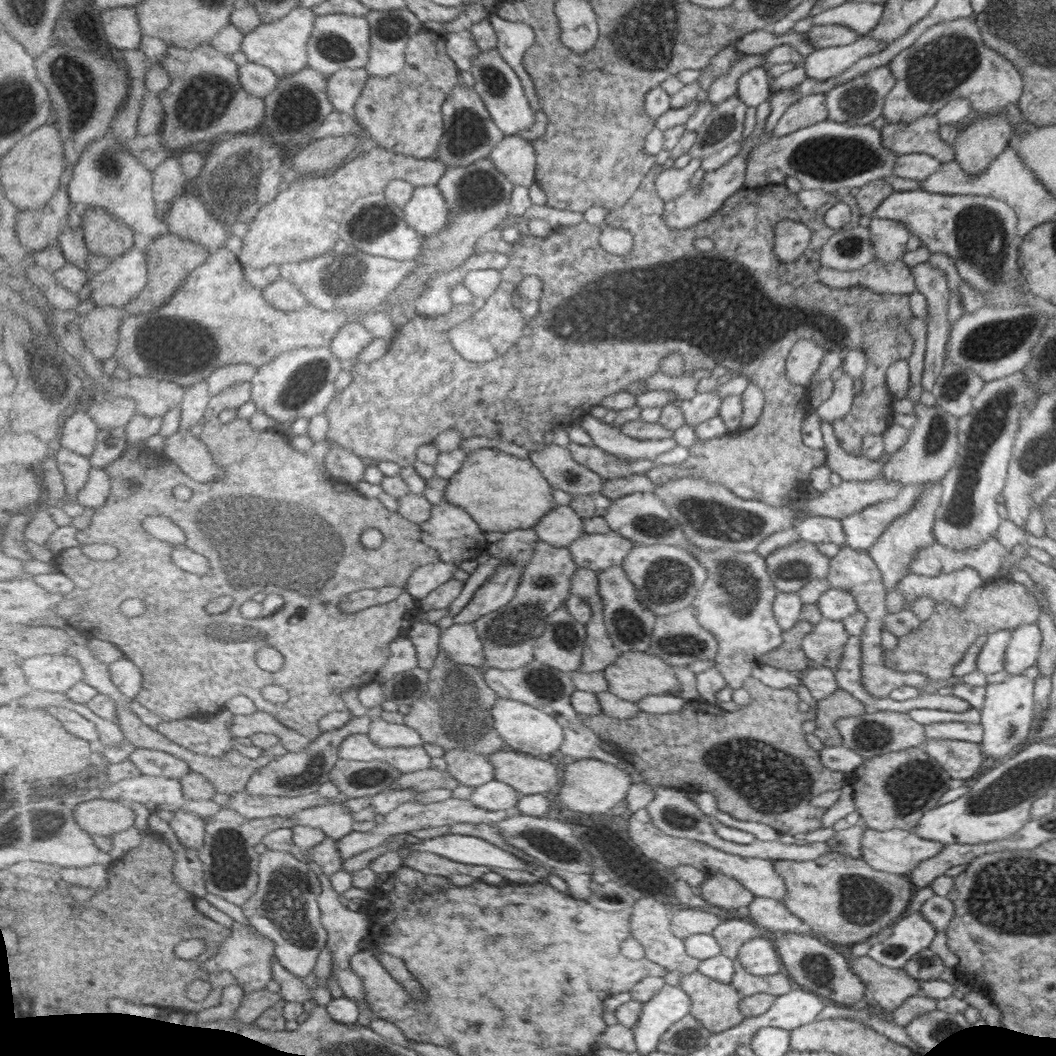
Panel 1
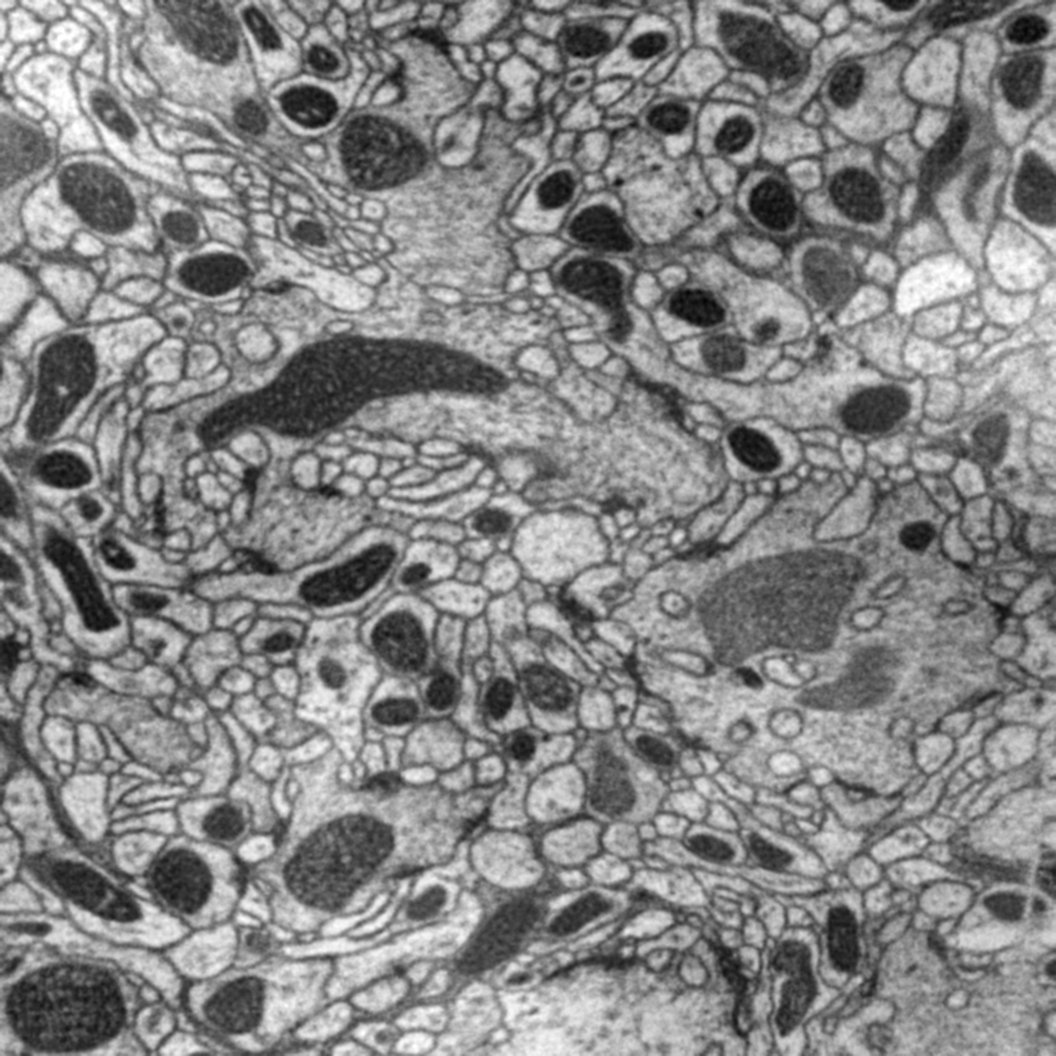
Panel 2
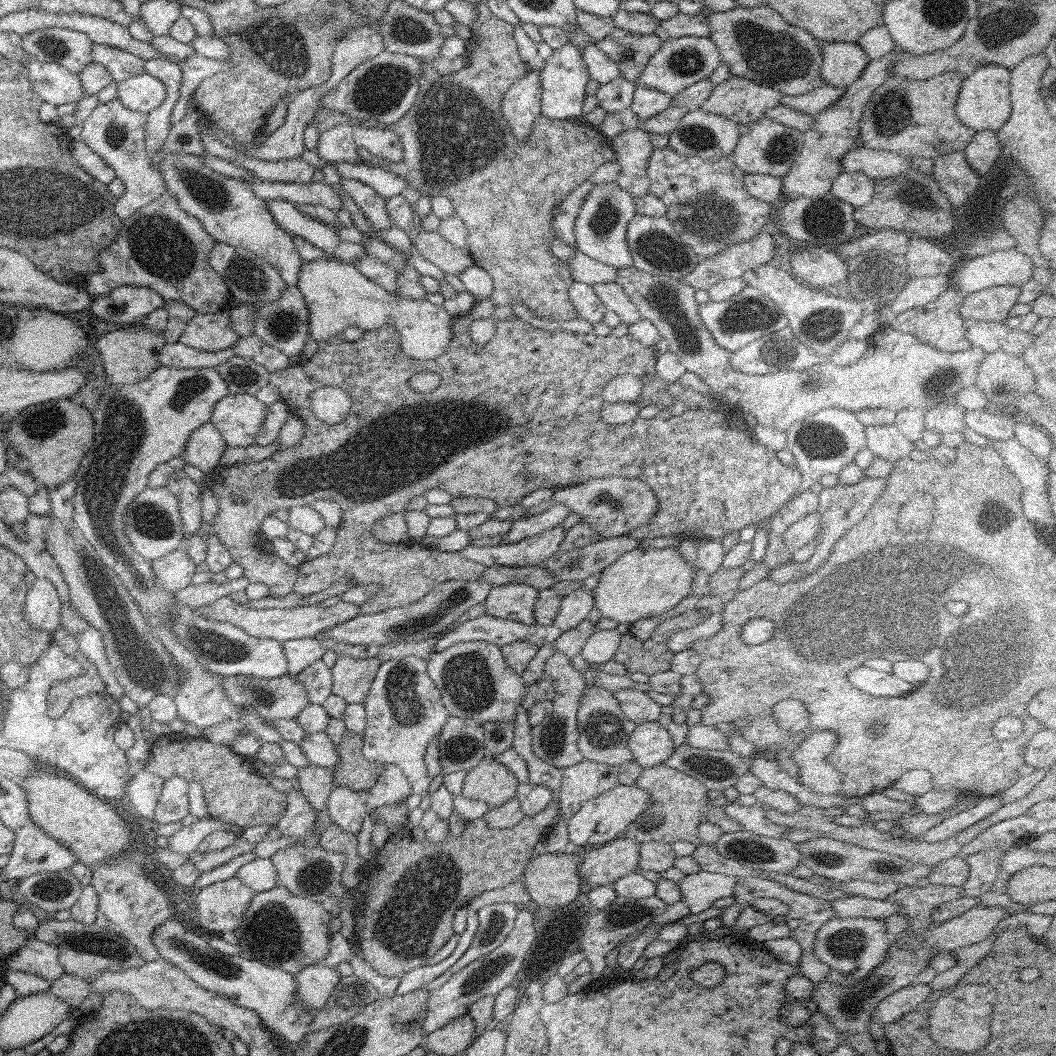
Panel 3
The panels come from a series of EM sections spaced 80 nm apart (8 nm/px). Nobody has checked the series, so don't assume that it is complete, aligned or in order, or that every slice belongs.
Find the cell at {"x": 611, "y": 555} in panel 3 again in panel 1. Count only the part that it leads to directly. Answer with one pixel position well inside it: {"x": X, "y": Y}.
{"x": 555, "y": 465}

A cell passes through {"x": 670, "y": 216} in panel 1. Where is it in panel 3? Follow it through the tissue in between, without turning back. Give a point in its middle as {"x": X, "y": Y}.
{"x": 336, "y": 295}

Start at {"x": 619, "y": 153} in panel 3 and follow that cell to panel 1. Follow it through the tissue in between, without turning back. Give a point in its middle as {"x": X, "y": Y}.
{"x": 460, "y": 47}

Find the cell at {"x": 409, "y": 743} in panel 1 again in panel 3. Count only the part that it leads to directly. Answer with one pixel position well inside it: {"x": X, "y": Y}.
{"x": 750, "y": 816}

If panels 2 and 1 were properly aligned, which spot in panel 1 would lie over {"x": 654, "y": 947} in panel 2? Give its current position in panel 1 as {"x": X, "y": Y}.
{"x": 462, "y": 873}

